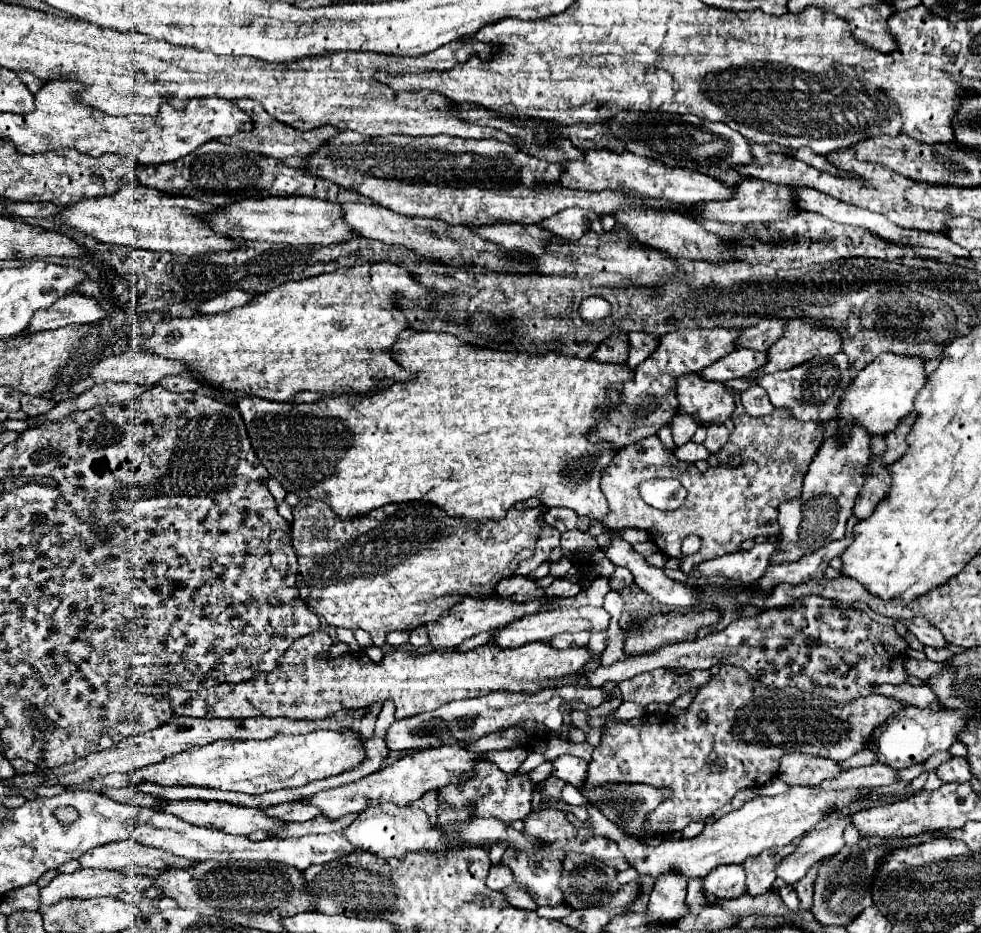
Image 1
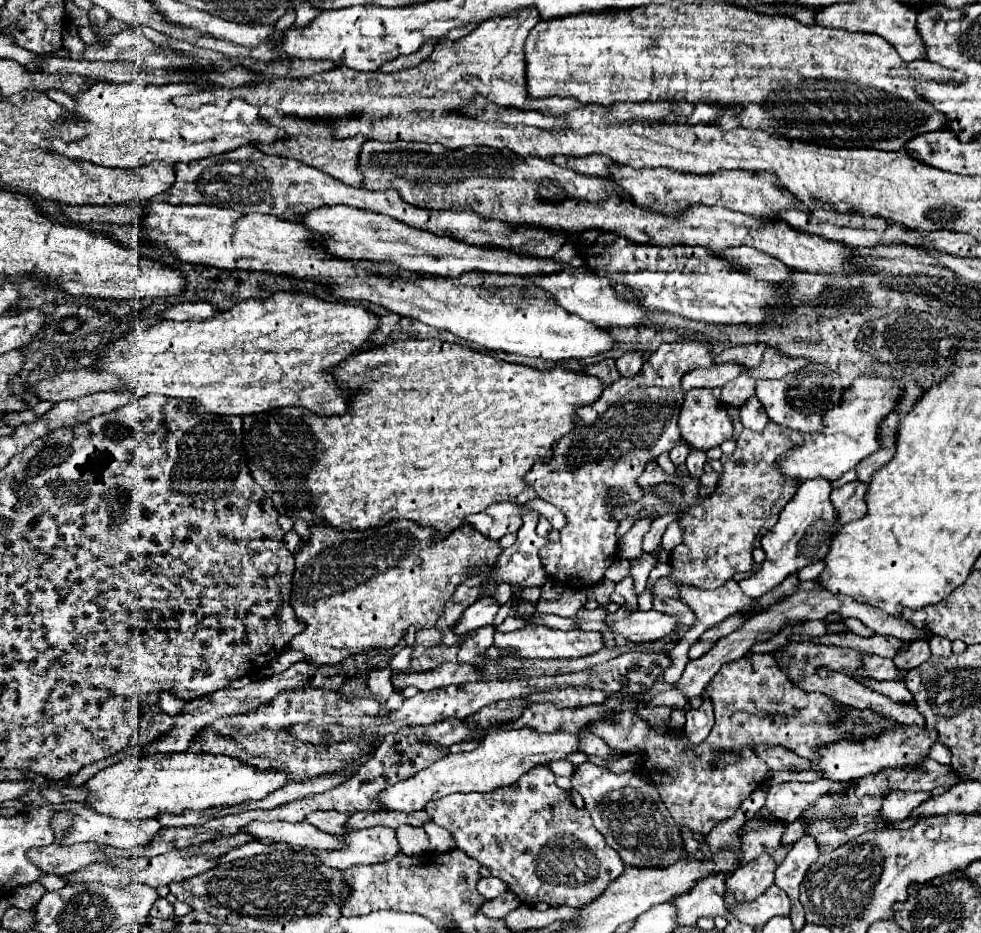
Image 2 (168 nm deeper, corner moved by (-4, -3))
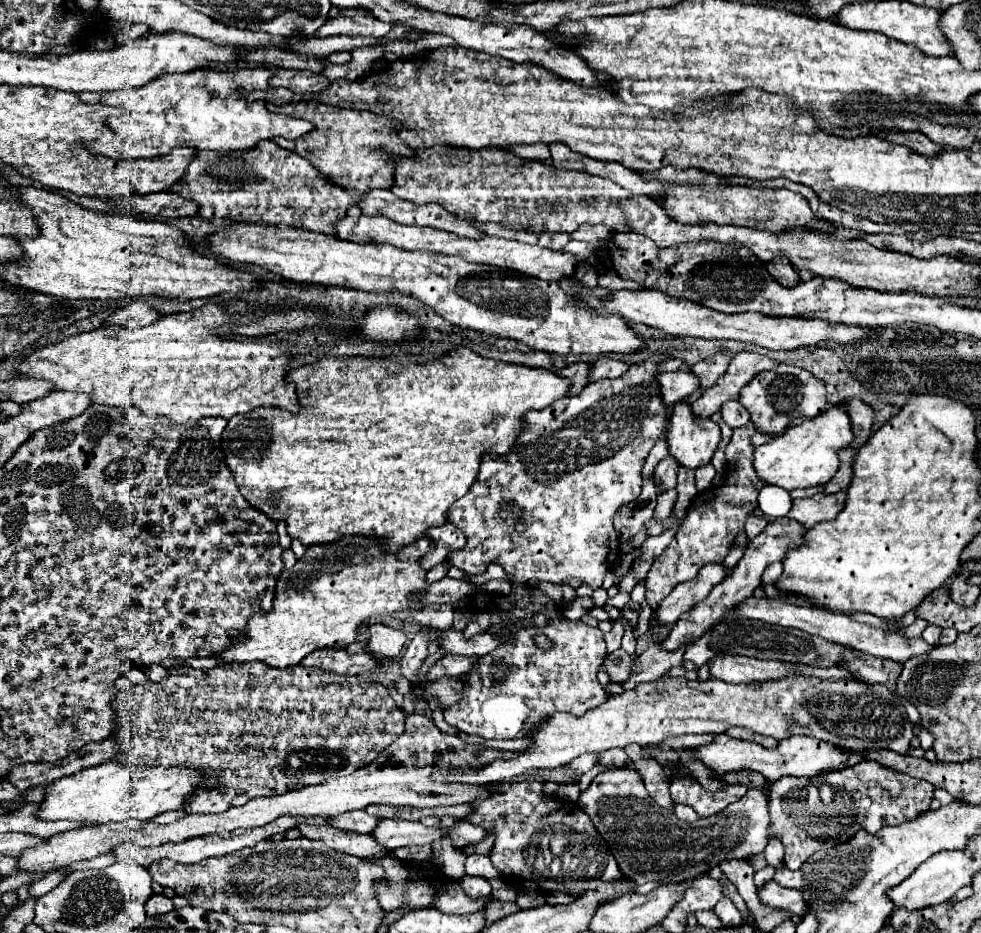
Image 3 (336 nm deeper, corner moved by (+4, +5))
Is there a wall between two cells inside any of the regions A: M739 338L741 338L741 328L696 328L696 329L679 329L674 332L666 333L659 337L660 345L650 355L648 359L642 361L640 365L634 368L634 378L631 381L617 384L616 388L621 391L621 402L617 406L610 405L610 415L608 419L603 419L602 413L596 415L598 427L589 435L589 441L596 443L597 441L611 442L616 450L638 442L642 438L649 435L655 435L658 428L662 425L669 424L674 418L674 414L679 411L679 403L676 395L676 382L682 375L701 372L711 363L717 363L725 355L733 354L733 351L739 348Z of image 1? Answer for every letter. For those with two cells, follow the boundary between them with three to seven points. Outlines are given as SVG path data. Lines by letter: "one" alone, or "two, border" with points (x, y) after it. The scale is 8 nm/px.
A: one

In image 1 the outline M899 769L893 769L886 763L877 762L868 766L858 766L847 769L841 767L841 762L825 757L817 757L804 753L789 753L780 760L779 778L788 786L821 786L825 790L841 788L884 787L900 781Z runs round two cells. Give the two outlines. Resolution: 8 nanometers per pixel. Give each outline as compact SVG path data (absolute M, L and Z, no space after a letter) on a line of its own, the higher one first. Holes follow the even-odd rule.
M789 753L780 760L779 778L788 786L821 786L824 781L836 779L844 771L847 771L847 768L841 767L841 762L834 761L834 759L804 753Z
M881 762L868 766L858 766L847 769L836 779L824 781L821 783L821 788L839 790L854 787L884 787L900 781L900 771L898 770Z

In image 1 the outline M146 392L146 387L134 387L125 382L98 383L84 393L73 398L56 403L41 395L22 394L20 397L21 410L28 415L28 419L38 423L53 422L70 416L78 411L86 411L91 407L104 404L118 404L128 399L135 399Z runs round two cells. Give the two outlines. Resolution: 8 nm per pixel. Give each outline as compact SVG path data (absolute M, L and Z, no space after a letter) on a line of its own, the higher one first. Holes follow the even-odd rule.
M125 382L98 383L78 396L65 397L65 400L57 403L53 410L48 411L48 414L36 416L34 421L38 423L58 421L75 412L86 411L97 405L118 404L128 399L135 399L145 392L146 387L134 387Z
M22 394L20 401L21 410L28 415L30 420L34 420L36 416L48 414L48 411L53 410L53 407L57 404L52 401L52 398L46 399L46 397L41 397L41 395Z

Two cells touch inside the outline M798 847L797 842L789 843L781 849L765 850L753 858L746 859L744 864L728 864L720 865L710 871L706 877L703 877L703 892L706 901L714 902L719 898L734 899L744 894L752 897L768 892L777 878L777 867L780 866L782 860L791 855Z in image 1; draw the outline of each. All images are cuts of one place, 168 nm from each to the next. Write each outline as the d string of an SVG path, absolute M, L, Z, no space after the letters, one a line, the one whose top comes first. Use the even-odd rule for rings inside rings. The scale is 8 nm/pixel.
M793 842L781 849L765 850L753 858L746 859L744 868L746 870L747 894L754 897L768 892L777 878L777 867L797 847L797 842Z
M744 864L720 865L703 879L706 901L714 902L719 898L730 900L747 894Z

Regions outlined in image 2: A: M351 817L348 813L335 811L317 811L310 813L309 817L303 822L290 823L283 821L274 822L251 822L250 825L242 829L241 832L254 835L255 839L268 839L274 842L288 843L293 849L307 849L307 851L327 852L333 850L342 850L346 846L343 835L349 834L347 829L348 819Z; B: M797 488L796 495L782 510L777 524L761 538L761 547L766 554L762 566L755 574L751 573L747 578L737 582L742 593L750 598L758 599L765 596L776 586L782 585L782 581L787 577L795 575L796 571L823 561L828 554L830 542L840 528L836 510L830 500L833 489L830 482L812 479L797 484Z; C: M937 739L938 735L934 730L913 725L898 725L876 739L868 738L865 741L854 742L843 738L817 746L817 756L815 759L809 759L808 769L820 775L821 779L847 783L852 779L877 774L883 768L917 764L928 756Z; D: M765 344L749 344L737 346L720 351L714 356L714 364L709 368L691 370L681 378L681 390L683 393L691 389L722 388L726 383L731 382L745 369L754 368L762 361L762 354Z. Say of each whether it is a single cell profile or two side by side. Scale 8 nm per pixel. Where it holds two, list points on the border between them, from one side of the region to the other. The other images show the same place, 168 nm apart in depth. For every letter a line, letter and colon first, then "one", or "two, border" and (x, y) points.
A: two, border (305, 820), (320, 829), (342, 837)
B: one
C: one
D: two, border (714, 364), (739, 364), (744, 369)

